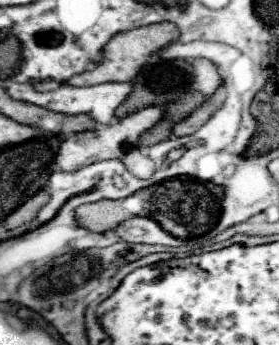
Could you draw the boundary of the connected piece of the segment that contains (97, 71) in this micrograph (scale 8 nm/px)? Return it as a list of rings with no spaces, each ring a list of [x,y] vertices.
[[[155,23],[155,25],[147,25],[147,27],[137,27],[133,31],[117,33],[105,45],[103,63],[97,65],[93,71],[85,71],[85,73],[73,77],[69,83],[71,85],[99,85],[99,83],[107,83],[107,81],[133,81],[139,75],[139,71],[145,67],[151,53],[175,43],[177,39],[179,39],[179,29],[173,23]]]

